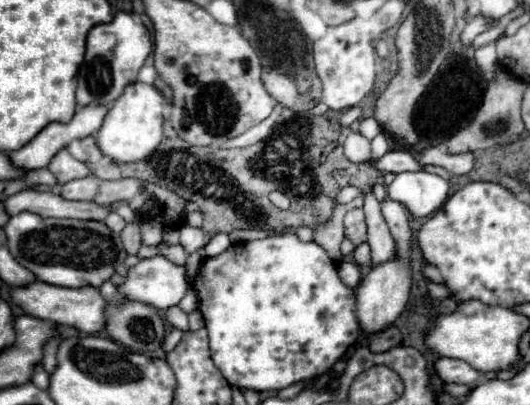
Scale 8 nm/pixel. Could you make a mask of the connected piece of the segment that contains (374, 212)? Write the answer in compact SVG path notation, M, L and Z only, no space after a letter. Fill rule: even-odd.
M372 192L366 194L364 214L366 214L366 224L368 224L368 244L372 248L372 266L380 266L388 260L394 260L396 242L380 214L380 202L374 198Z

